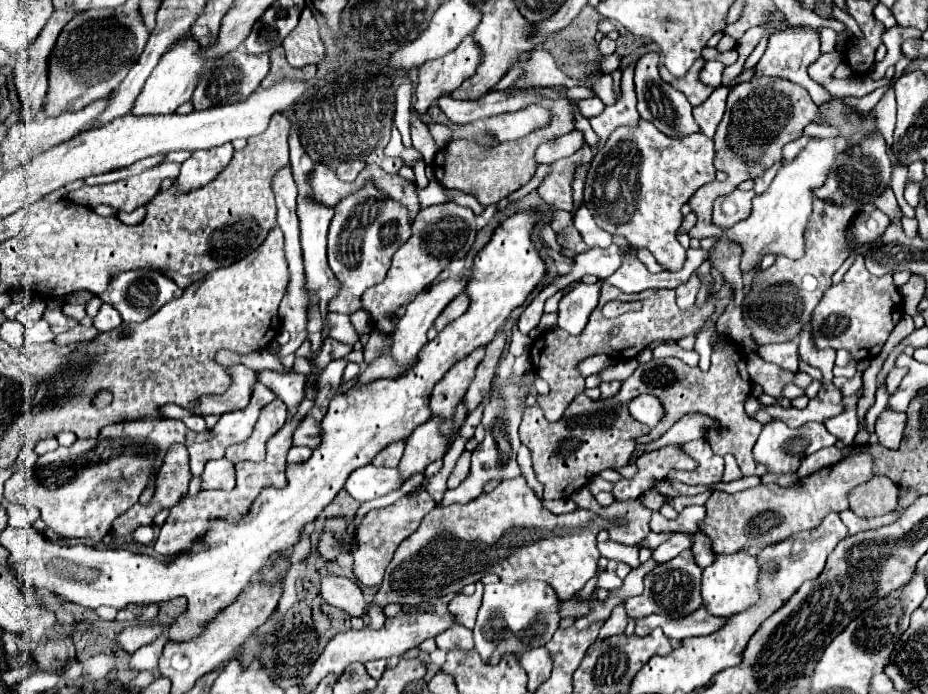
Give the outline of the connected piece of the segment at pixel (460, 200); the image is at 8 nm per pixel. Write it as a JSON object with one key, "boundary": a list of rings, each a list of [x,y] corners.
{"boundary":[[[442,186],[442,190],[444,190],[444,194],[446,194],[452,202],[456,202],[456,204],[460,204],[460,206],[472,208],[474,214],[480,214],[480,212],[484,210],[484,206],[478,204],[478,200],[476,200],[474,196],[470,196],[470,194],[464,194],[464,192],[458,192],[458,190],[448,190],[448,188],[444,188],[444,186]]]}

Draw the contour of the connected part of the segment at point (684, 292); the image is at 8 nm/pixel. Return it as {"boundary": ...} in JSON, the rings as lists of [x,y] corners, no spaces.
{"boundary":[[[692,272],[692,276],[688,278],[688,282],[684,282],[684,284],[680,284],[678,288],[676,288],[676,294],[678,294],[678,306],[680,308],[690,308],[692,304],[694,304],[694,300],[696,300],[696,294],[700,292],[700,288],[704,286],[704,280],[696,274],[696,272]]]}

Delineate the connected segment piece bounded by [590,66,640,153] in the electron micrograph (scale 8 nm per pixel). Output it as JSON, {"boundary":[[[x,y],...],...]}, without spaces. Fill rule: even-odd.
{"boundary":[[[630,66],[622,74],[624,96],[616,104],[606,106],[600,116],[590,118],[590,124],[592,124],[594,132],[598,134],[598,140],[600,140],[596,147],[592,148],[594,153],[604,147],[613,130],[620,128],[620,126],[628,126],[628,128],[638,126],[640,116],[636,112],[636,92],[634,92],[634,82],[632,80],[634,80],[634,70]]]}

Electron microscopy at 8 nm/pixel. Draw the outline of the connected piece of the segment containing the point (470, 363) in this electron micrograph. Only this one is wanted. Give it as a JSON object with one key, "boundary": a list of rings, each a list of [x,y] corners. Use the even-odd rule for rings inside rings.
{"boundary":[[[476,348],[464,360],[456,362],[450,368],[450,372],[446,372],[444,378],[440,382],[436,382],[436,386],[432,388],[430,410],[432,410],[432,414],[444,416],[444,419],[449,420],[449,434],[452,434],[454,439],[456,434],[450,424],[450,414],[454,412],[454,406],[460,402],[460,398],[466,394],[466,390],[474,378],[474,370],[482,358],[484,358],[484,348]]]}

